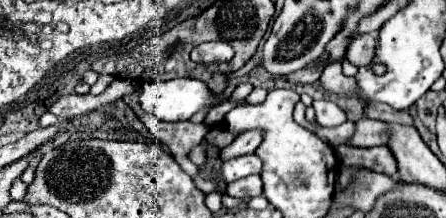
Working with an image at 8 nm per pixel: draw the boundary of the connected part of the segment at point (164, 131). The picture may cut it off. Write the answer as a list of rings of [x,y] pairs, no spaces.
[[[141,115],[139,117],[145,127],[163,143],[171,149],[175,161],[181,165],[181,169],[195,177],[199,175],[199,167],[195,163],[191,163],[189,159],[189,151],[203,141],[205,133],[209,131],[209,127],[205,127],[203,123],[191,123],[191,121],[175,121],[175,123],[169,123],[169,121],[161,121],[157,119],[155,115]]]

